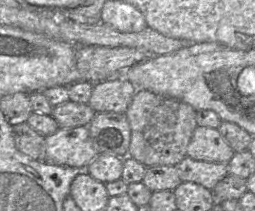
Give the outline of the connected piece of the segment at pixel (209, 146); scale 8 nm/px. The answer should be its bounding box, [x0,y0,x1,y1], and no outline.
[186,125,234,163]

